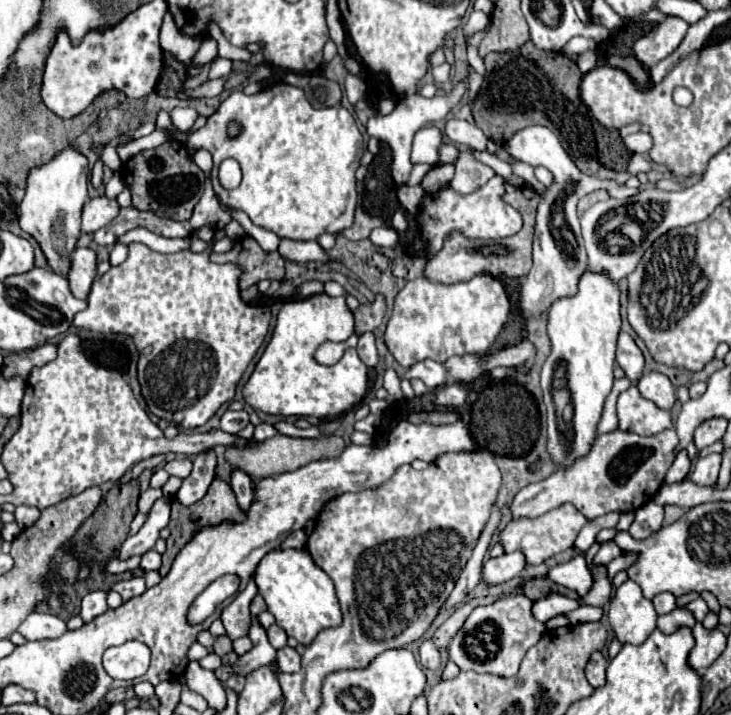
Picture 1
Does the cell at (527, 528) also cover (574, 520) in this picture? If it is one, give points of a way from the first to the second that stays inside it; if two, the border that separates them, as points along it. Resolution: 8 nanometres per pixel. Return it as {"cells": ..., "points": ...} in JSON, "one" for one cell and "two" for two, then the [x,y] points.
{"cells":"one","points":[[551,523]]}

